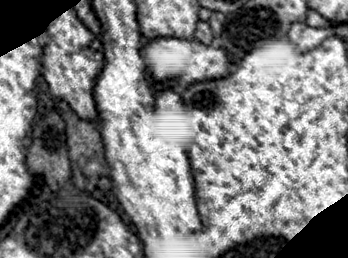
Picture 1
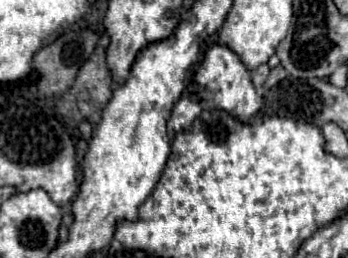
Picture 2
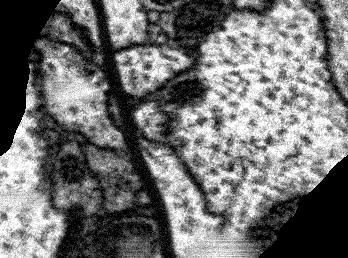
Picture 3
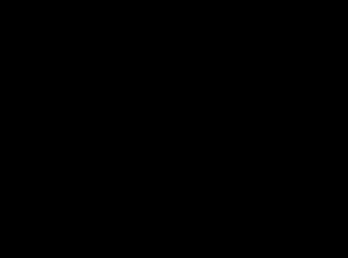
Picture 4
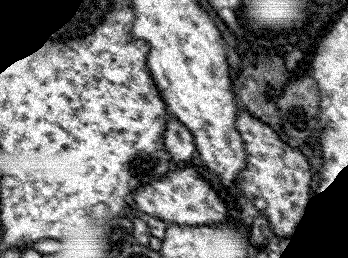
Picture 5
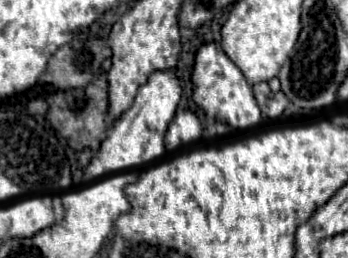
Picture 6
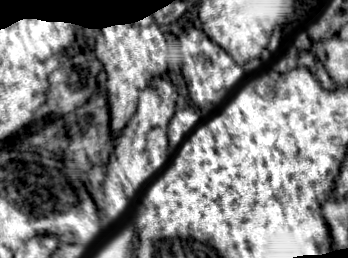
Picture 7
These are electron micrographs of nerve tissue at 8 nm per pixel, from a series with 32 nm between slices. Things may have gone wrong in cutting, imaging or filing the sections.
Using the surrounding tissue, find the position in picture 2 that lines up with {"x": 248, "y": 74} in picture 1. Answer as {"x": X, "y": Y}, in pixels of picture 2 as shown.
{"x": 265, "y": 137}

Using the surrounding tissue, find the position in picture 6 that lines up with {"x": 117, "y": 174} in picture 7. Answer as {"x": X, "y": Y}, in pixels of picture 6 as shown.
{"x": 102, "y": 163}

